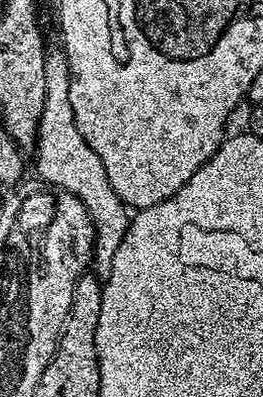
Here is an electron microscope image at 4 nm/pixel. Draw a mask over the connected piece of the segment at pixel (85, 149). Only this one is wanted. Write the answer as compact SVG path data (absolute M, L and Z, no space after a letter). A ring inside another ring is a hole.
M58 49L51 50L44 63L44 111L38 124L37 153L38 173L42 176L39 178L45 184L76 195L76 199L80 199L80 203L84 203L84 207L90 212L90 217L95 221L96 236L92 265L95 270L98 268L96 273L99 278L106 278L110 274L112 259L120 248L120 243L130 226L131 214L128 212L127 206L123 205L121 199L116 195L112 183L108 183L108 171L104 171L104 163L100 159L100 155L96 155L96 151L92 151L92 147L88 147L84 135L80 135L80 127L76 127L76 115L72 115L72 99L70 98L70 64L66 62L65 52Z

